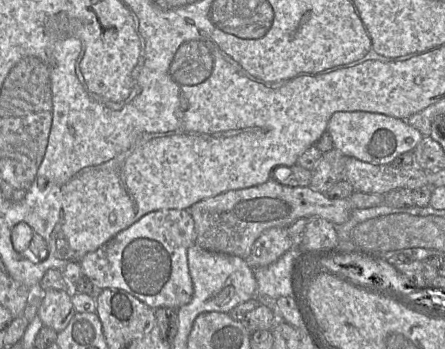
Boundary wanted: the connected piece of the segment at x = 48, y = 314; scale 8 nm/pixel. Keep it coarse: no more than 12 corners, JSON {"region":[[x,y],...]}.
{"region":[[46,290],[37,314],[61,332],[76,314],[71,292]]}

